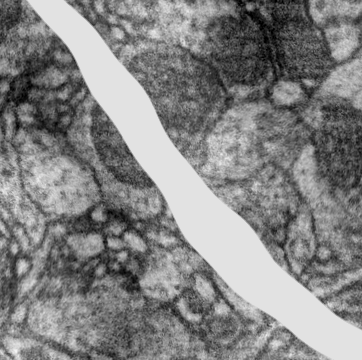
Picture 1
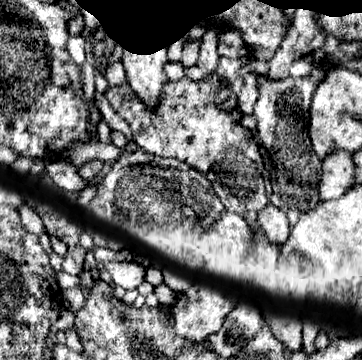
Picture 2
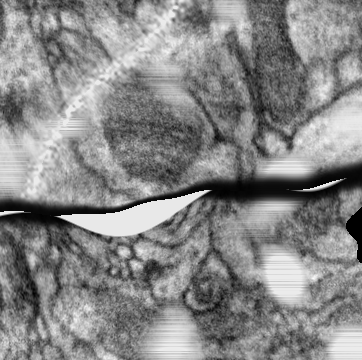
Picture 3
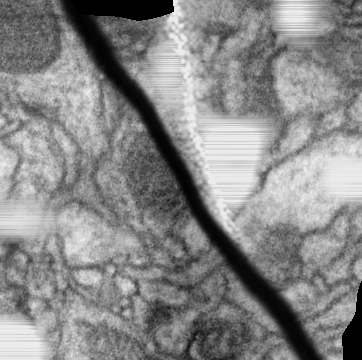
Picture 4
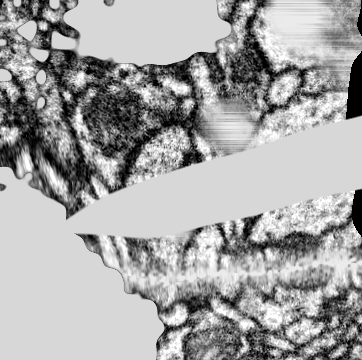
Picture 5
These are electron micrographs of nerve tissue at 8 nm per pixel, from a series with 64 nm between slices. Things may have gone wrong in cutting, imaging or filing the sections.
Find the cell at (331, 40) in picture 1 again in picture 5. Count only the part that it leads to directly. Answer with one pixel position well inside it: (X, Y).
(284, 87)

